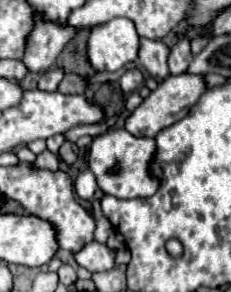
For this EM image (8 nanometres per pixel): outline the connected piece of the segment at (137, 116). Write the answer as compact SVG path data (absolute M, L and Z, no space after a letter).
M177 74L177 76L169 76L163 82L159 82L159 88L153 90L143 104L125 120L125 128L133 134L133 136L157 136L157 132L161 132L163 128L179 122L181 118L187 116L187 112L191 110L191 106L199 100L199 96L205 92L205 80L199 74Z

